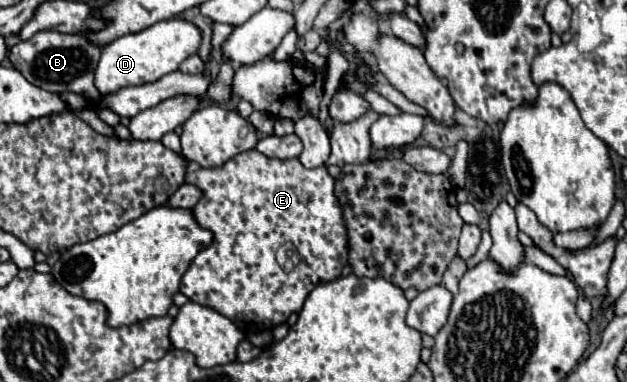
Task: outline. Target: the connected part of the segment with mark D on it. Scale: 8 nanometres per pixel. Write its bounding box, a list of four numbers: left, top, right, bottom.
[95,19,201,95]

